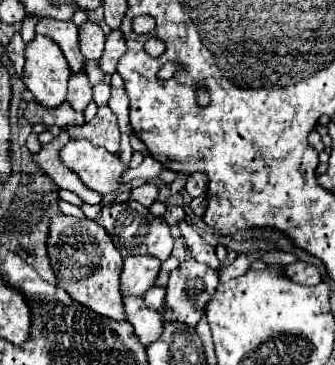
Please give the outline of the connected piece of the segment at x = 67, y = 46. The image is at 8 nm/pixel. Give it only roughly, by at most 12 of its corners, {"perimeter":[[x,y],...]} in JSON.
{"perimeter":[[39,20],[37,34],[65,54],[71,74],[85,70],[73,22]]}

